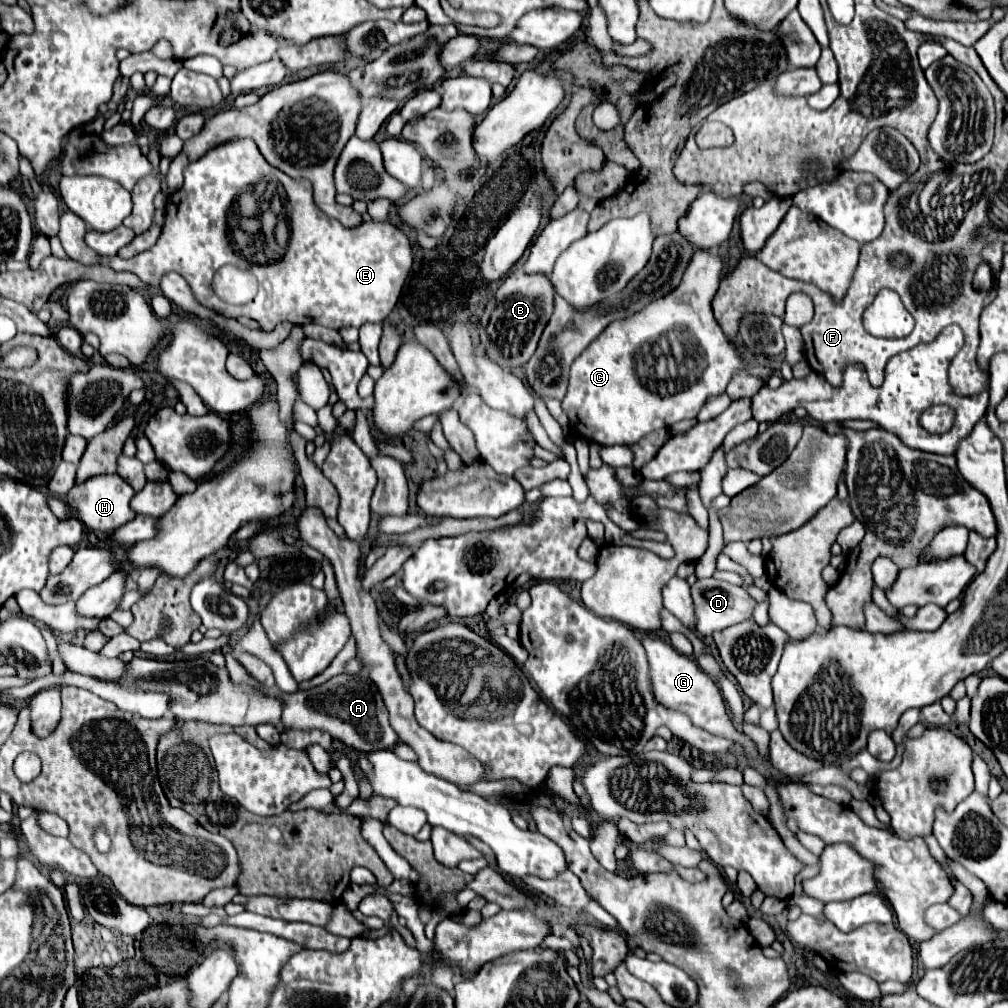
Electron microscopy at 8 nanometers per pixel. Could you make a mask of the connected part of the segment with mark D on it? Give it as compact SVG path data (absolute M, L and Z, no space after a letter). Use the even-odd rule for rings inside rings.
M698 579L692 587L696 631L700 635L712 635L714 631L726 629L752 617L756 601L744 593L744 587L736 587L726 581Z

